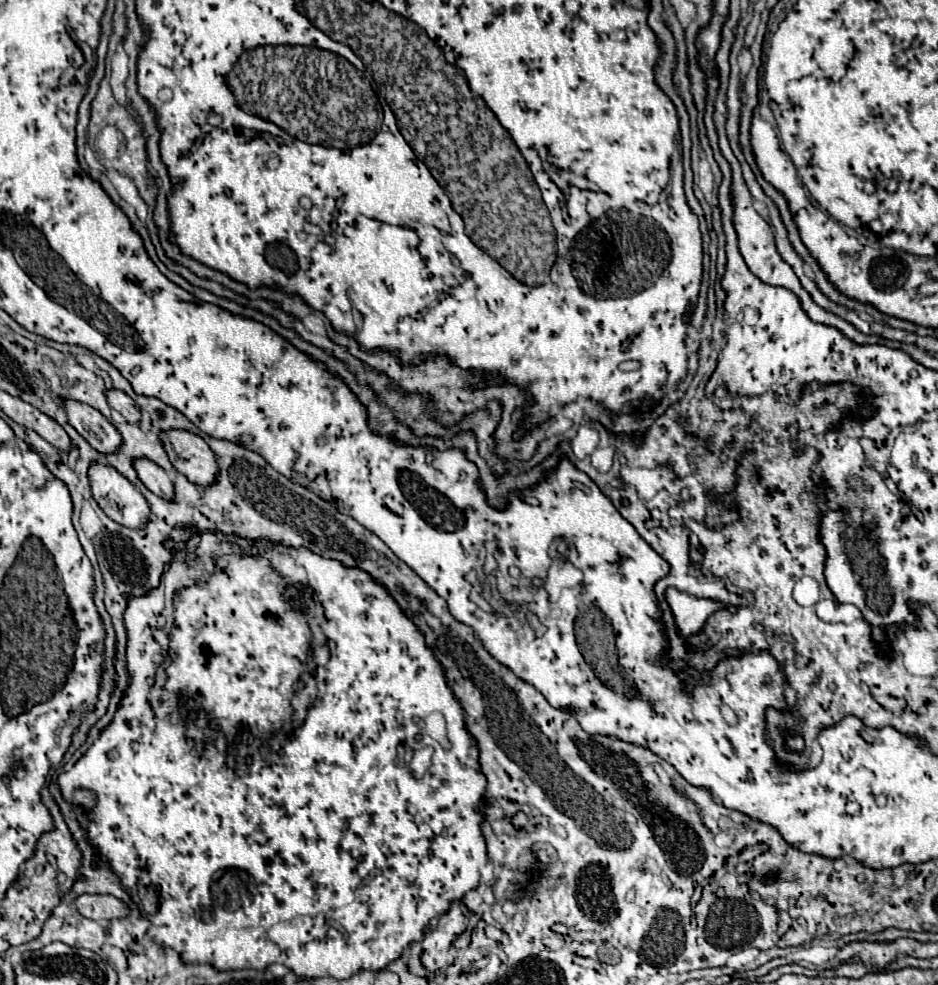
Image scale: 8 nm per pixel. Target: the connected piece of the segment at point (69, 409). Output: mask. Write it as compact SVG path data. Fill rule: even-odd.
M66 401L64 411L68 415L70 425L100 453L110 455L118 453L122 445L122 435L116 427L94 407L82 405L78 401Z

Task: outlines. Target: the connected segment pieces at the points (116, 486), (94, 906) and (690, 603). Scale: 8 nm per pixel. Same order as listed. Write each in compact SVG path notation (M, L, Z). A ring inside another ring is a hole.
M94 463L88 475L96 503L112 521L130 529L146 527L150 521L150 505L126 477L102 463Z
M80 895L76 899L76 909L80 911L80 915L94 919L94 921L112 921L112 919L126 919L130 909L126 907L126 903L118 897L112 895Z
M674 587L666 589L666 599L668 599L668 605L672 607L672 613L676 617L676 623L682 635L696 649L704 651L708 647L708 635L704 633L706 619L710 613L714 613L724 605L712 599L694 599L692 595L674 591Z

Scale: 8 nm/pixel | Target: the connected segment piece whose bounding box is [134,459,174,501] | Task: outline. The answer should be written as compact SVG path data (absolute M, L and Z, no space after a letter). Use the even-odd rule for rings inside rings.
M138 459L134 463L134 467L136 467L138 477L142 479L142 483L152 493L156 493L158 497L162 497L166 501L172 501L174 499L174 483L170 481L170 475L166 471L162 471L158 465L154 465L148 459Z

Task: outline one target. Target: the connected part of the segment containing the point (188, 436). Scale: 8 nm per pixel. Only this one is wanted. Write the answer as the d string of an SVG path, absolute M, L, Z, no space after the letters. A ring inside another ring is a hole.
M170 429L162 435L164 449L176 471L186 475L186 479L198 487L212 487L218 479L218 463L212 449L188 431Z

